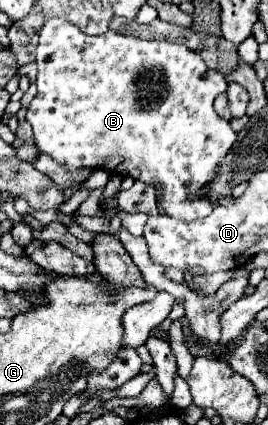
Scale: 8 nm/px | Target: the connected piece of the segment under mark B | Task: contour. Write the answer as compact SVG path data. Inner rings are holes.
M50 18L50 20L44 22L44 26L40 30L40 42L38 42L38 48L36 48L36 64L38 64L38 80L36 80L38 94L34 96L32 104L28 106L26 120L30 122L30 126L34 130L34 138L36 138L40 152L48 154L50 158L54 158L60 164L66 164L68 170L106 168L112 174L132 176L134 180L142 180L142 182L152 184L152 186L162 184L162 188L164 188L162 206L164 206L164 214L168 214L168 216L174 216L174 218L180 218L180 220L196 220L196 218L208 216L212 212L210 200L202 196L200 188L214 178L218 162L226 156L226 152L230 150L230 146L236 140L236 132L212 108L214 98L218 94L226 92L228 82L220 72L210 70L198 52L190 50L188 46L184 46L180 42L144 40L144 38L136 38L136 36L124 36L124 34L118 34L118 32L112 32L112 30L108 30L106 34L100 34L100 36L88 36L88 34L80 32L78 26L70 24L66 18Z

